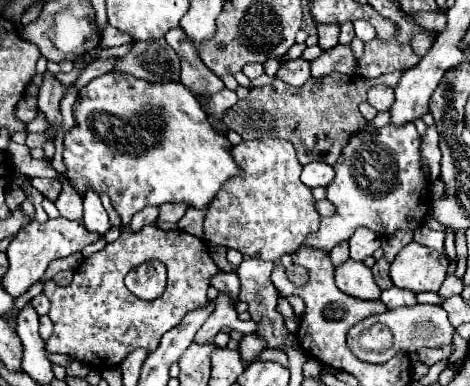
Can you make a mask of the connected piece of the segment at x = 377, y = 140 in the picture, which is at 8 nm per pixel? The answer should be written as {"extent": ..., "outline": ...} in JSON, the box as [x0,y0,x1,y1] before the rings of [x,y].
{"extent":[302,122,430,252],"outline":[[[408,122],[408,126],[388,124],[384,128],[368,124],[364,130],[358,130],[344,146],[338,162],[334,164],[334,172],[334,180],[326,186],[326,200],[334,204],[336,214],[320,220],[320,230],[316,234],[308,234],[302,246],[330,252],[336,244],[348,240],[358,226],[366,226],[378,236],[390,236],[396,230],[416,230],[422,224],[424,214],[428,214],[430,184],[420,166],[420,134],[412,122]]]}

